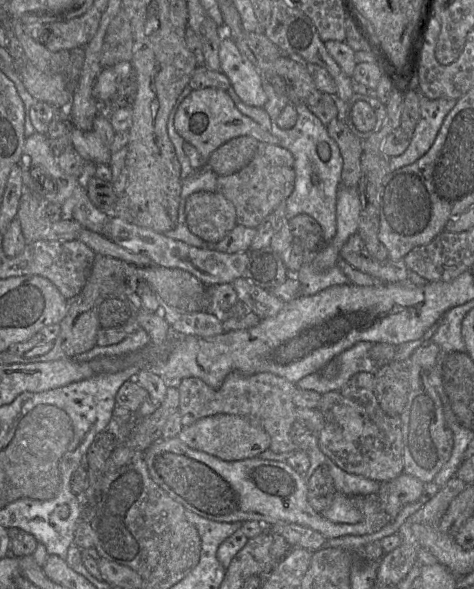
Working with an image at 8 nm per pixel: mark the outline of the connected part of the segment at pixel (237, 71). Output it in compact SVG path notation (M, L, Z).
M224 37L220 45L220 68L229 78L233 89L239 98L247 105L264 107L268 101L267 94L263 88L263 77L256 66L239 50L236 43L229 37Z

